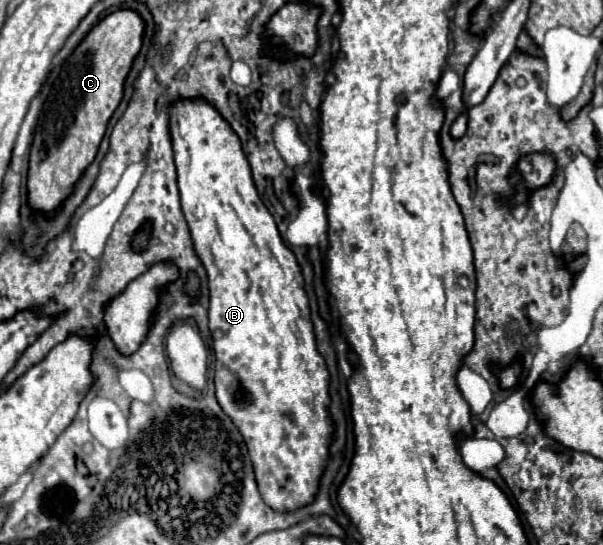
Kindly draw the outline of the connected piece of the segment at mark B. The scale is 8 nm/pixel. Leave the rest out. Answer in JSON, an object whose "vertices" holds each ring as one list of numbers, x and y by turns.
{"vertices":[[197,98,197,100,177,100,171,106,171,140,173,140,173,150,175,150,175,166,177,166,177,182,179,182,179,192,181,192,183,214,185,214,185,220,189,224,189,230,191,230,195,252,201,258,201,262,207,270,207,280,209,280,209,298,211,298,209,330,211,330,211,336,213,336,213,352,215,352,215,360,217,360,215,362,217,400,247,442,249,456,251,456,251,462,253,462,253,468,255,468,255,476,257,476,257,484,259,484,259,492,261,492,263,500,279,512,289,512,289,510,295,510,299,506,313,502,317,488,319,488,319,476,321,476,325,460,329,456,329,442,331,442,331,434,333,434,333,424,331,424,329,414,327,414,329,374,327,374,325,362,323,362,323,358,317,352,317,346,315,346,313,324,311,324,311,318,309,318,309,300,307,300,307,294,303,290,301,268,299,268,293,252,283,244,283,238,281,238,281,234,275,226,273,216,269,214,269,210,265,208,265,204,261,202,261,198,255,190,255,184,253,184,253,178,251,178,251,168,249,168,249,162,245,158,245,152,241,148,237,134,231,130,231,126,221,118,221,114,209,102,205,102,201,98]]}

